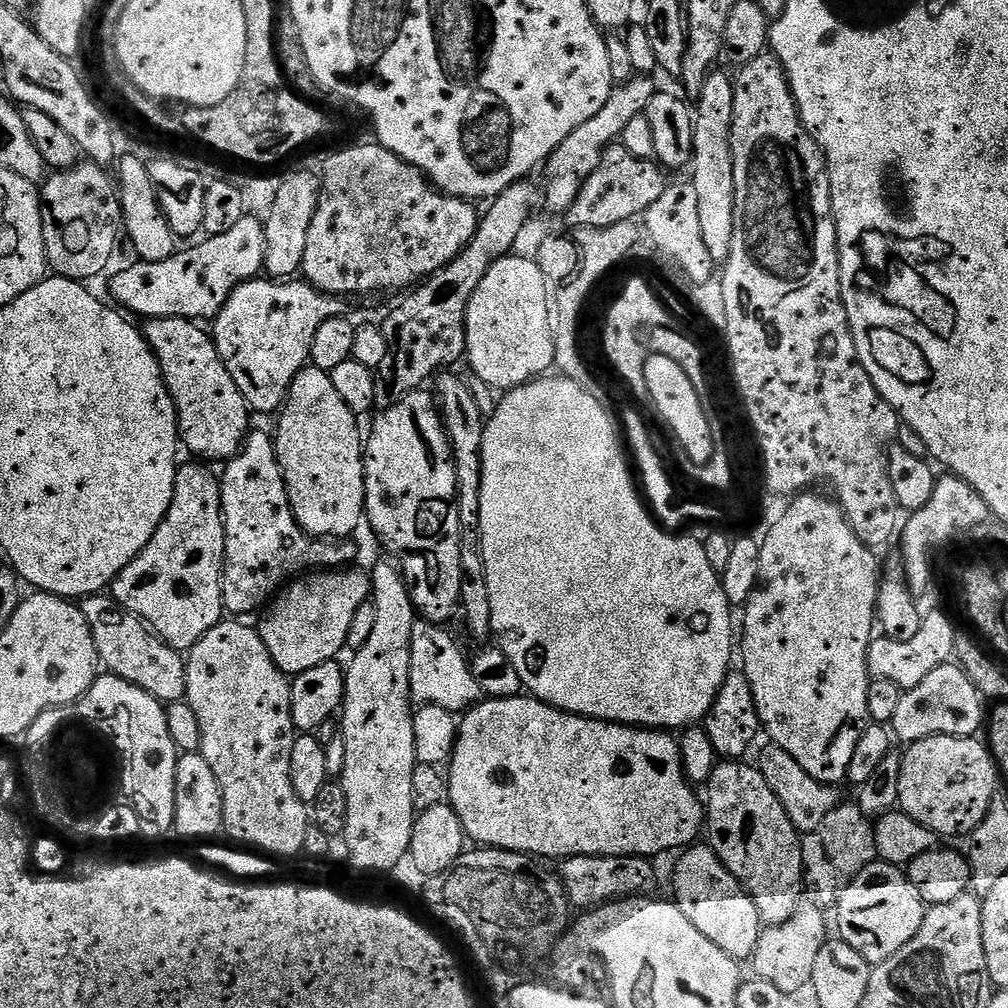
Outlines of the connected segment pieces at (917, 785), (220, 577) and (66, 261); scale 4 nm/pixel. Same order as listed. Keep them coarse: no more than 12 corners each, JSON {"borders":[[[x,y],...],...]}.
{"borders":[[[970,736],[907,745],[899,811],[940,838],[971,834],[998,796]],[[176,469],[110,596],[184,654],[225,619],[217,473]],[[99,164],[39,189],[57,276],[102,275],[122,240],[120,194]]]}

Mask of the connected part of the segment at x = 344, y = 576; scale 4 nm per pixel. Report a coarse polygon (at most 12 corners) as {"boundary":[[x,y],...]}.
{"boundary":[[322,570],[289,583],[258,631],[285,675],[345,649],[371,577]]}

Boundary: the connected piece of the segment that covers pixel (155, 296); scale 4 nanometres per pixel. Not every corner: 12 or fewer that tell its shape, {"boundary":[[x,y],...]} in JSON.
{"boundary":[[252,214],[113,278],[133,317],[208,322],[264,272]]}

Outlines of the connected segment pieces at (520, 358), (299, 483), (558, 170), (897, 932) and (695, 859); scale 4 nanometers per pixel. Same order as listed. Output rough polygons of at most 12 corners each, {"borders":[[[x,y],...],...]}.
{"borders":[[[495,261],[465,314],[466,364],[495,390],[555,362],[550,283]],[[329,373],[292,379],[274,431],[313,538],[365,519],[358,417]],[[658,84],[613,87],[606,106],[548,157],[545,209],[574,206],[604,151],[644,114]],[[868,864],[834,907],[839,939],[872,966],[922,930],[907,871]],[[707,843],[683,849],[671,895],[734,961],[755,954],[758,906]]]}

